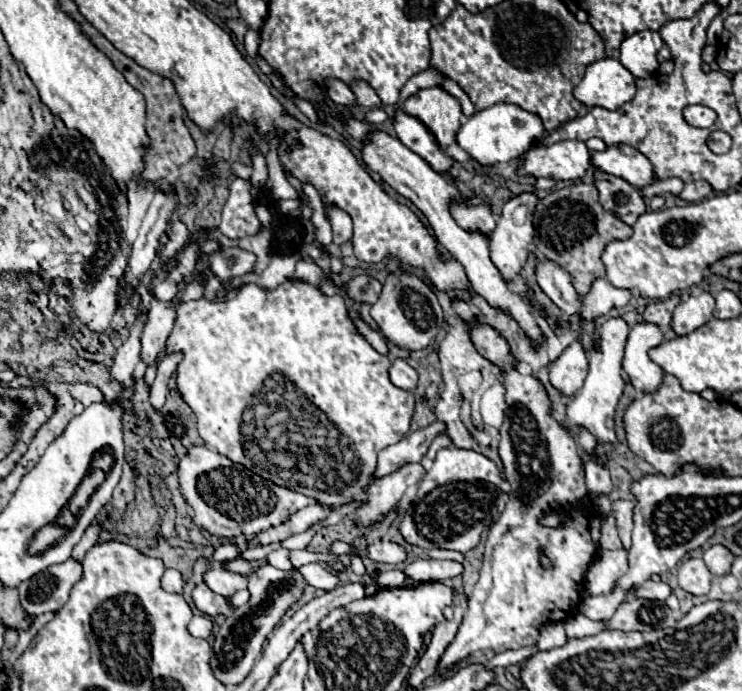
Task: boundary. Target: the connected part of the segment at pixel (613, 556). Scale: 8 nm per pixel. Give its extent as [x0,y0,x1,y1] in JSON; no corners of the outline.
[585,550,627,596]

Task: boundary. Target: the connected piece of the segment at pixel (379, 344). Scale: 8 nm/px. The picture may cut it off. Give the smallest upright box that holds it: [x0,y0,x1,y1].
[349,312,387,354]

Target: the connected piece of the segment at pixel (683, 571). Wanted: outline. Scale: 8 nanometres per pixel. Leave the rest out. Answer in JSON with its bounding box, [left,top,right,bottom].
[679,558,713,596]

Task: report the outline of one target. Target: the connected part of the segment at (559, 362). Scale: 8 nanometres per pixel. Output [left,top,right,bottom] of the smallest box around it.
[549,340,589,396]

